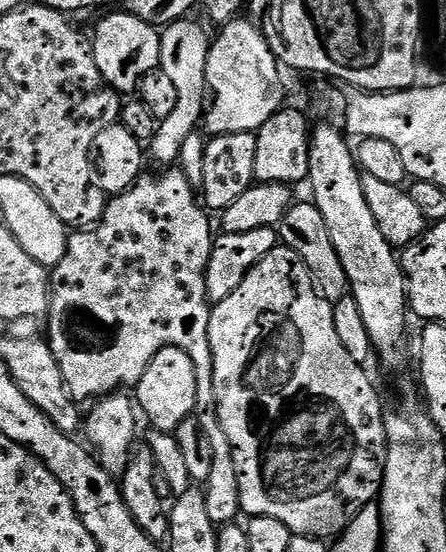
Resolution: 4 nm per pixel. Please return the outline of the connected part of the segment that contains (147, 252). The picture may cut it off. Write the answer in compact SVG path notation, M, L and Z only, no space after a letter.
M171 167L163 170L168 172L160 176L140 176L132 188L108 199L107 208L98 224L72 231L68 235L65 256L49 272L51 299L45 317L45 336L53 350L53 358L57 358L57 366L61 366L61 378L65 378L65 386L76 402L94 402L118 393L120 389L134 389L141 375L139 340L163 340L159 341L162 347L180 348L189 354L197 374L194 415L198 416L201 430L205 430L205 438L209 438L209 446L213 450L213 467L205 485L205 506L209 509L211 521L216 526L222 526L236 523L240 519L241 498L231 443L229 438L225 438L225 430L221 430L215 409L211 365L213 350L209 346L212 305L207 298L207 267L213 243L212 217L205 211L197 195L196 185L190 184L185 178L183 169Z

